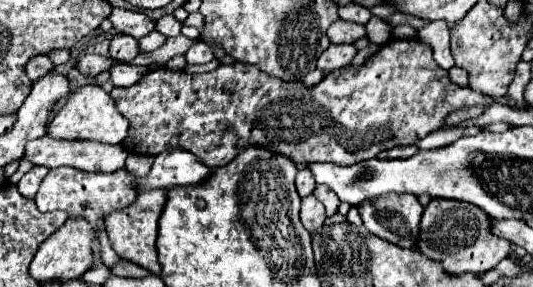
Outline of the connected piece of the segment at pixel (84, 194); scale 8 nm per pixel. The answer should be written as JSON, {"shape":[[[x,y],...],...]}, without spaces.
{"shape":[[[56,167],[56,169],[50,169],[44,181],[40,183],[34,203],[42,213],[64,209],[64,211],[70,211],[70,217],[80,215],[80,217],[86,217],[92,225],[96,225],[98,217],[104,217],[110,211],[128,207],[136,199],[136,189],[132,187],[134,179],[136,177],[130,175],[126,169],[116,173],[82,173],[74,167]]]}

